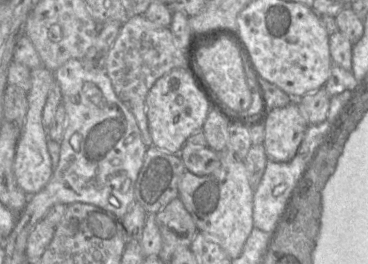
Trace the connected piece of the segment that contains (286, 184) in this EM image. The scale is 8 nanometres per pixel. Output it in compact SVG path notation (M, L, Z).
M328 121L308 125L301 144L288 162L274 162L268 160L264 174L259 185L254 191L253 197L253 226L259 230L270 233L278 222L278 217L283 209L287 197L300 177L305 165L309 161L313 150L322 139L325 131L329 127Z

